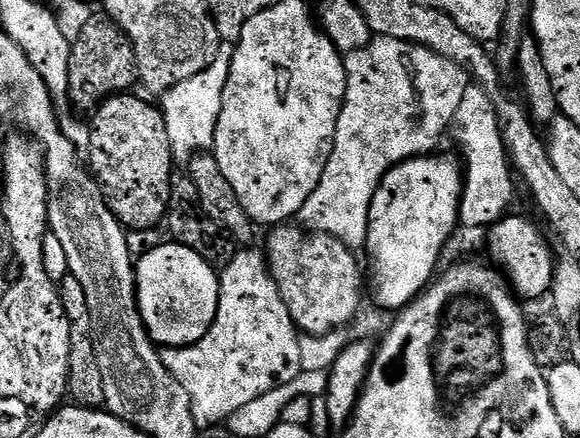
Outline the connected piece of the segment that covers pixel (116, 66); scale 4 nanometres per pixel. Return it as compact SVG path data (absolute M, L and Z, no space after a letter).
M90 16L70 48L67 98L86 112L96 110L108 97L128 91L137 78L137 61L129 37L109 17L100 17Z

